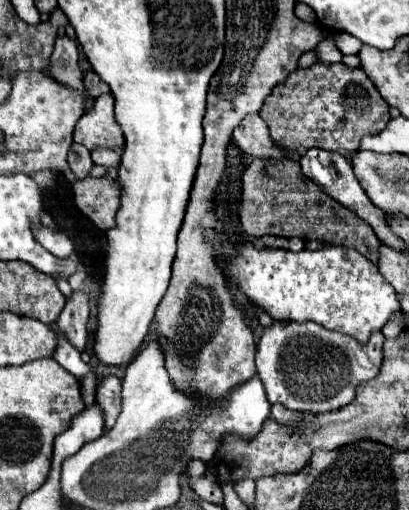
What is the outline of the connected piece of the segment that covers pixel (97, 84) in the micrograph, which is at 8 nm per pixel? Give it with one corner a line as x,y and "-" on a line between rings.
88,71
88,73
84,75
84,89
88,91
88,95
90,95
92,99
96,99
96,97
100,97
100,95
104,95
104,93
110,93
108,85
106,85
94,71

